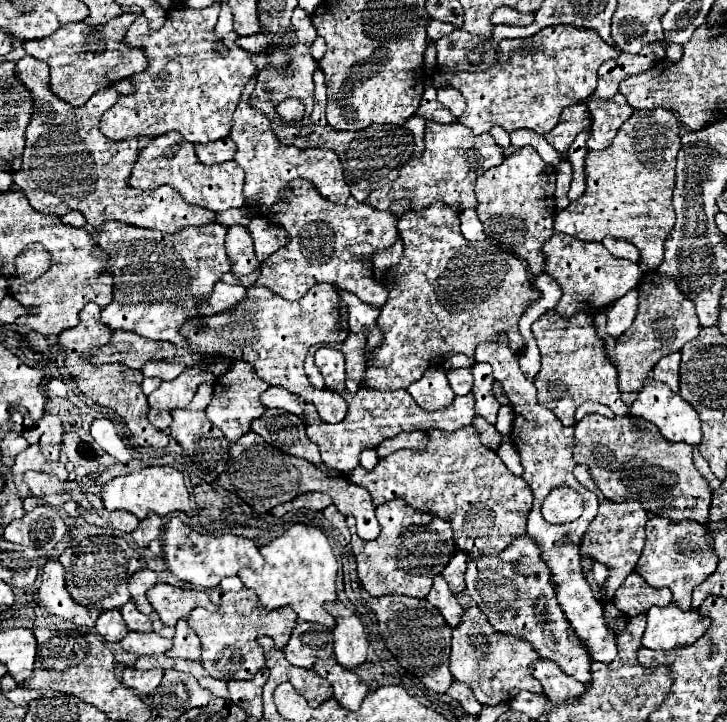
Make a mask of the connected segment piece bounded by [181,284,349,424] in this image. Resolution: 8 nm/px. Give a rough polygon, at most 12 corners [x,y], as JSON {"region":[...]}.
{"region":[[251,284],[229,312],[181,328],[189,352],[249,362],[269,386],[347,414],[303,372],[313,344],[343,344],[331,284],[289,302]]}

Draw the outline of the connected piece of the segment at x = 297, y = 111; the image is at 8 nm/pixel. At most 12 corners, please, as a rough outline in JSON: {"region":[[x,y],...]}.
{"region":[[287,98],[275,112],[285,124],[303,118],[305,104],[299,98]]}

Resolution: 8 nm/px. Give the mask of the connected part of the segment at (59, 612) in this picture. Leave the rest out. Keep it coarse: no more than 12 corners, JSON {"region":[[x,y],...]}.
{"region":[[43,566],[39,598],[51,614],[95,626],[101,612],[69,596],[65,568]]}

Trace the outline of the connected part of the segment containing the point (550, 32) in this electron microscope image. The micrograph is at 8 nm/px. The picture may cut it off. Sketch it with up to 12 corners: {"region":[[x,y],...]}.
{"region":[[593,30],[501,40],[485,72],[433,74],[459,122],[547,134],[617,58]]}

